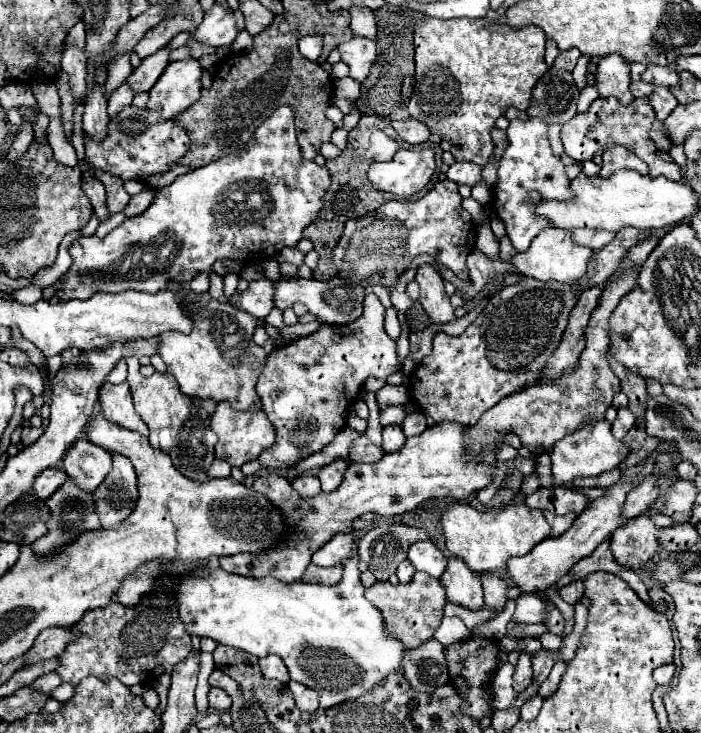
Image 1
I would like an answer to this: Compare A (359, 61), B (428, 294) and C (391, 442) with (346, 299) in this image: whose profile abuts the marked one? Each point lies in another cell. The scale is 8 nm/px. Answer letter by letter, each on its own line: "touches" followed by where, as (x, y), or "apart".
A: apart
B: apart
C: apart

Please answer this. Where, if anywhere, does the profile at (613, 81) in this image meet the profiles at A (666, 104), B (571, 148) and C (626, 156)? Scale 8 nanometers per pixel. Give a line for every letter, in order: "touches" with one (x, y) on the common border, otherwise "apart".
A: apart
B: touches (618, 99)
C: apart

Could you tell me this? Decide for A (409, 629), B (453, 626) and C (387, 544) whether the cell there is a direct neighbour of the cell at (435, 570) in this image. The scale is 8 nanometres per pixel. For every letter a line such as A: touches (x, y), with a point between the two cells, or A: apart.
A: touches (428, 574)
B: apart
C: touches (413, 543)

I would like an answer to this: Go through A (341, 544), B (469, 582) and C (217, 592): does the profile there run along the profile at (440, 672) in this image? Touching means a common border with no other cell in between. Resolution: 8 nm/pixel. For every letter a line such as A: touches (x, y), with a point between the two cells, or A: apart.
A: apart
B: apart
C: touches (402, 659)

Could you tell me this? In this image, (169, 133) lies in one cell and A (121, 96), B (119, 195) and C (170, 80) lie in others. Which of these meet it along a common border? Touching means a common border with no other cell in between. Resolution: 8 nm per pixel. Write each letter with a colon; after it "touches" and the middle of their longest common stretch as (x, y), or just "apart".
A: touches (119, 110)
B: touches (108, 174)
C: touches (160, 113)

